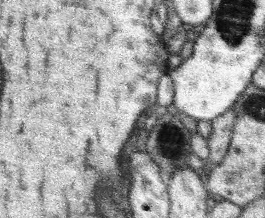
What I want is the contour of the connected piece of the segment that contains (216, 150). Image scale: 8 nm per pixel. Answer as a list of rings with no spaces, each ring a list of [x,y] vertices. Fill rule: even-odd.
[[[232,109],[220,114],[219,117],[211,121],[211,134],[206,140],[209,148],[208,161],[210,161],[213,166],[219,165],[221,161],[223,161],[225,154],[228,153],[235,122],[236,114]]]

